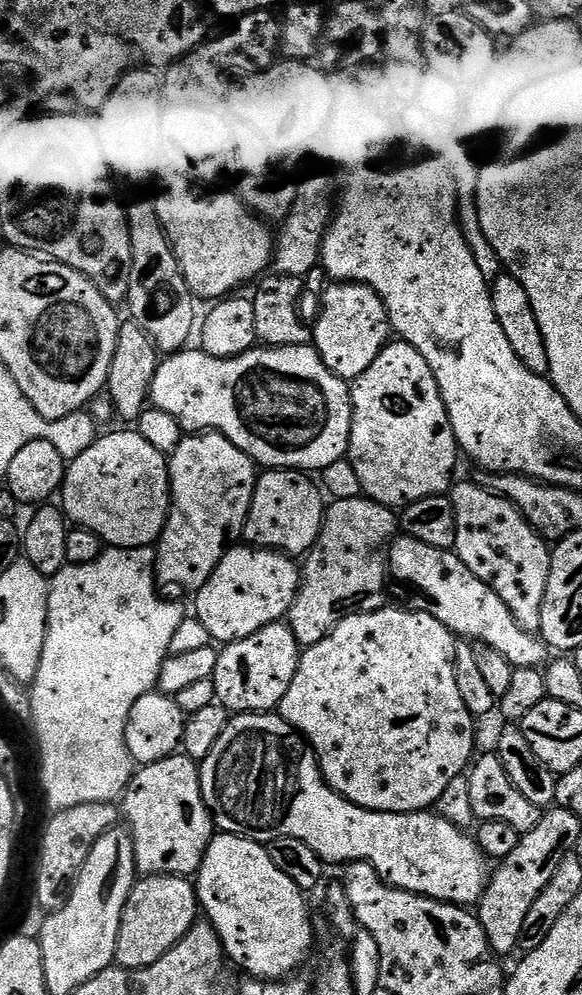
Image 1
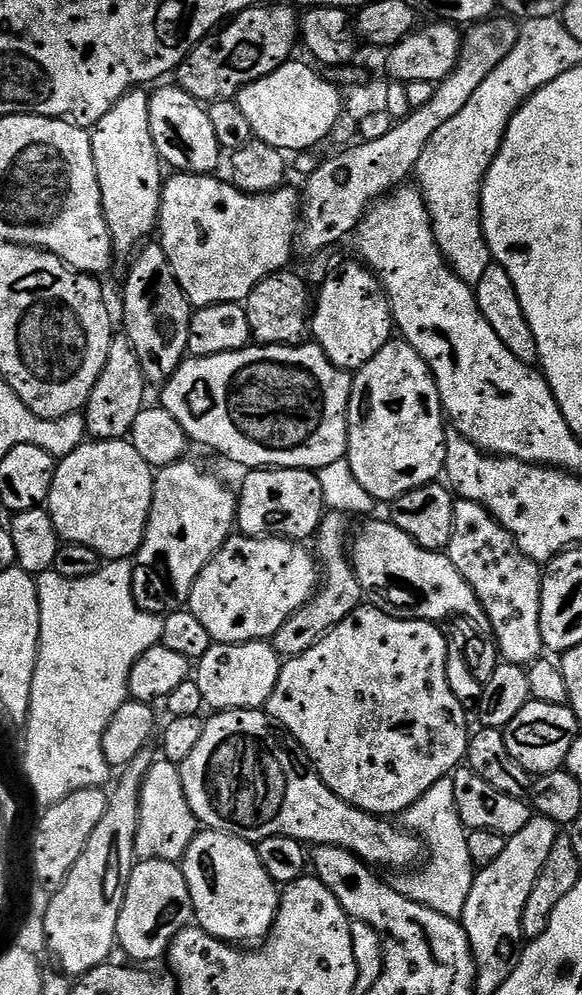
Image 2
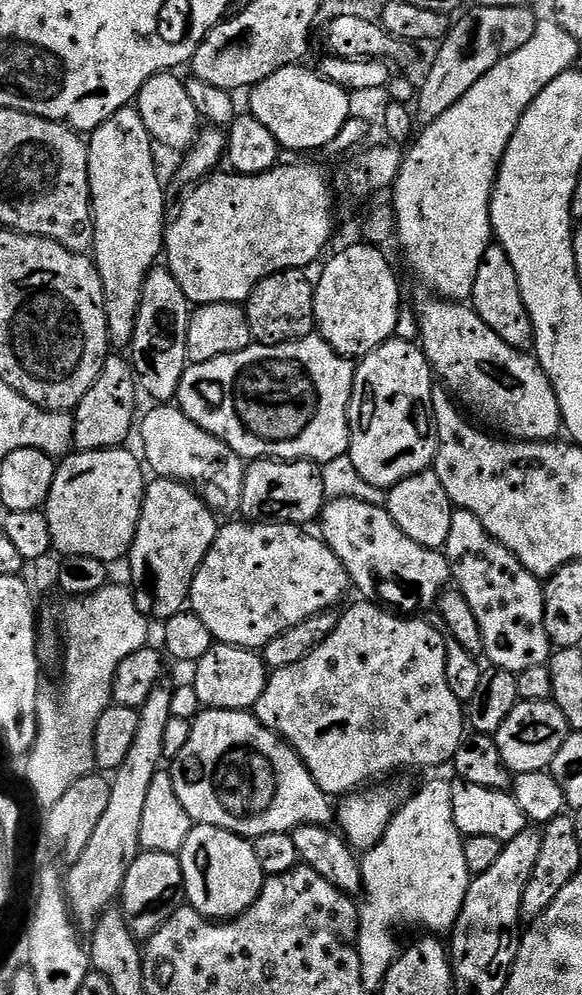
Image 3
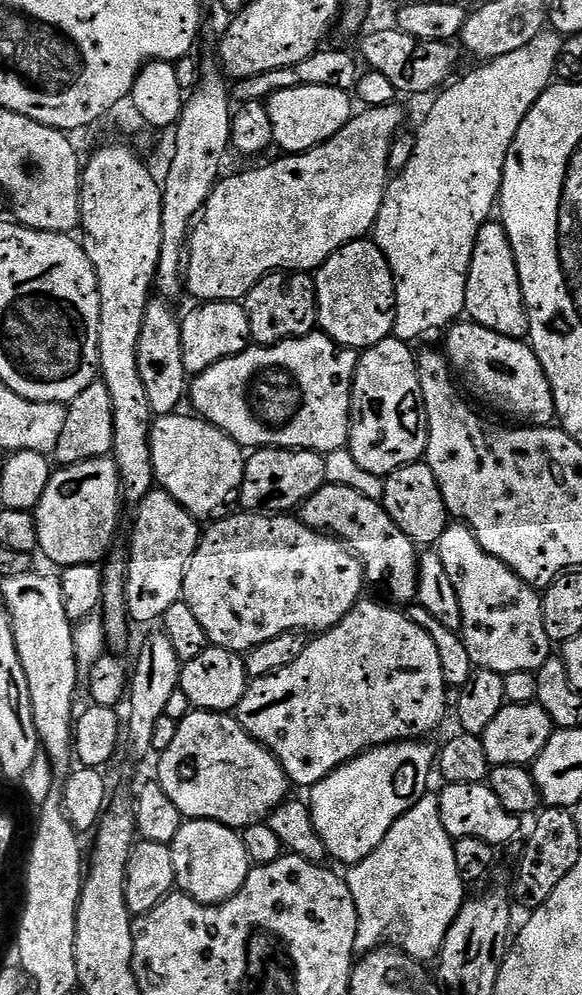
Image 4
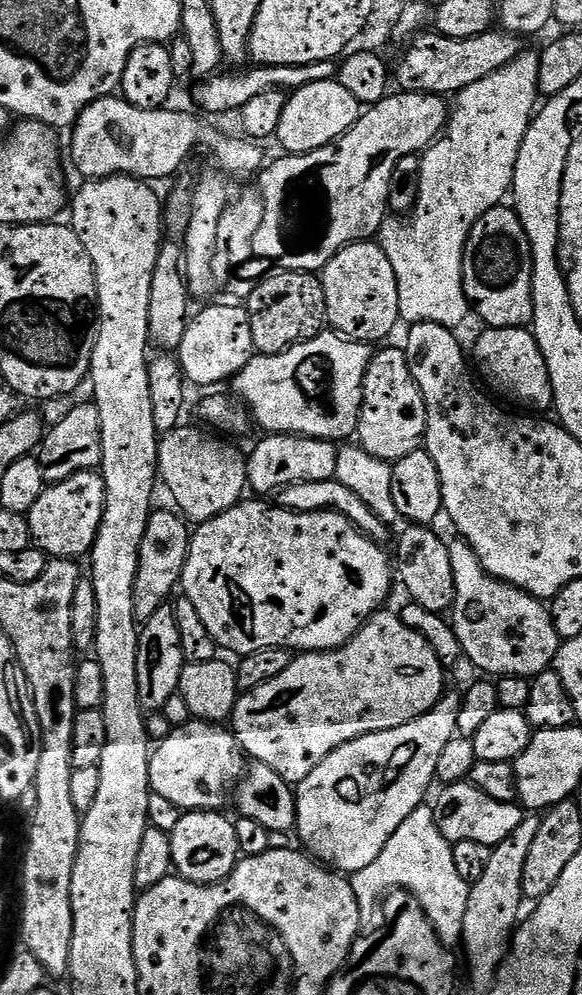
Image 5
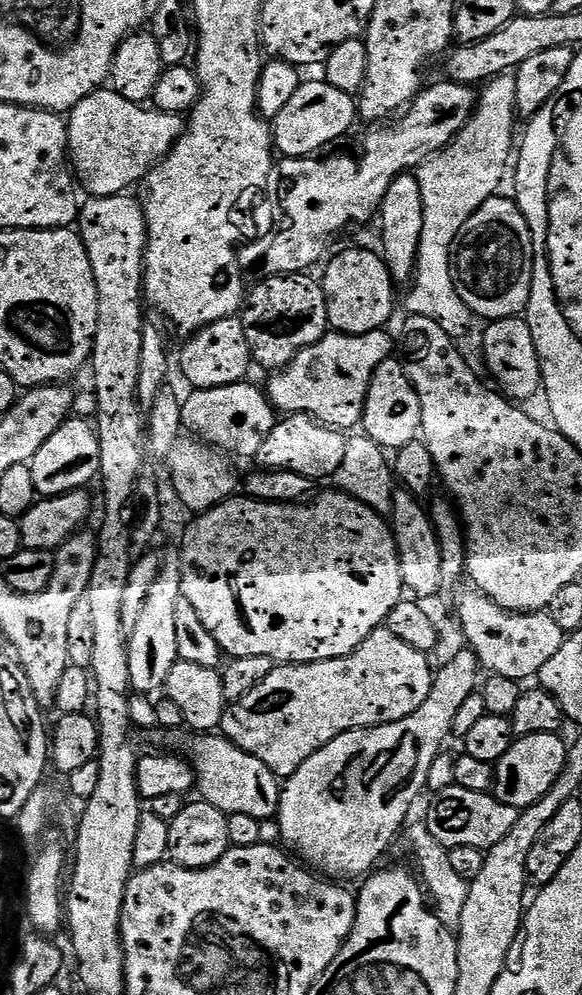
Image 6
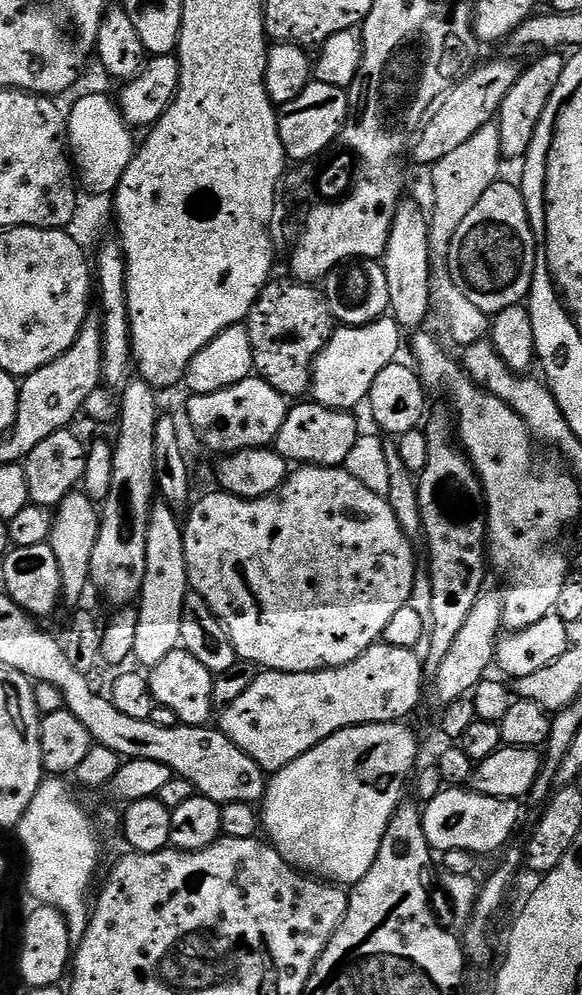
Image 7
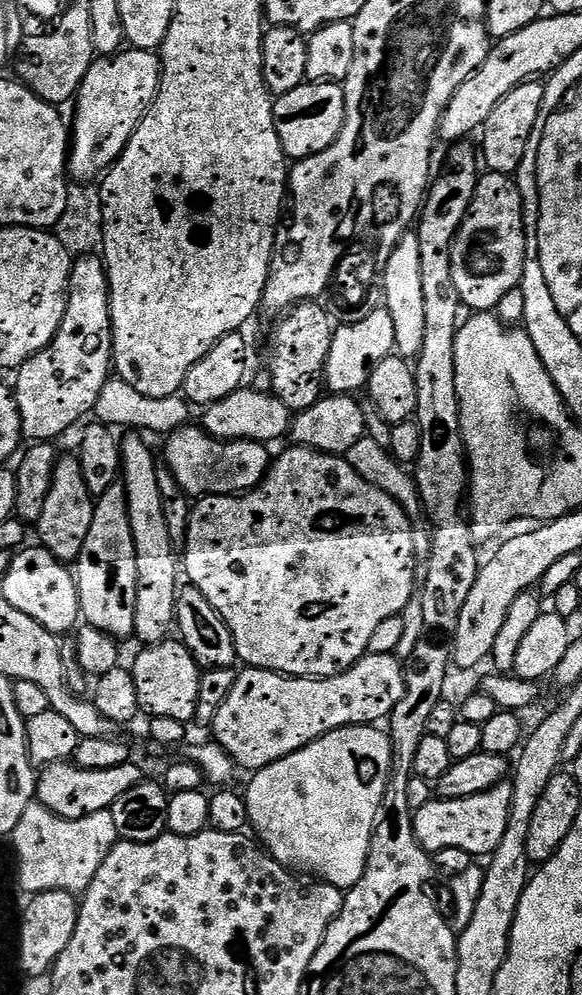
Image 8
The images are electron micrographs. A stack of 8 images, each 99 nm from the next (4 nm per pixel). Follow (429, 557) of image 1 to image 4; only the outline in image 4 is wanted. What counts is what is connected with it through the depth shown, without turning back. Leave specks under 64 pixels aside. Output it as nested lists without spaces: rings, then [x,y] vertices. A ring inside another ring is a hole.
[[[325,482],[300,505],[298,519],[305,529],[312,531],[313,528],[316,532],[344,536],[345,542],[360,555],[364,563],[364,576],[368,579],[367,595],[380,602],[404,606],[400,604],[417,599],[417,545],[412,543],[409,536],[402,534],[402,530],[398,530],[396,523],[384,513],[383,503],[376,501],[375,504],[363,494],[359,488]]]

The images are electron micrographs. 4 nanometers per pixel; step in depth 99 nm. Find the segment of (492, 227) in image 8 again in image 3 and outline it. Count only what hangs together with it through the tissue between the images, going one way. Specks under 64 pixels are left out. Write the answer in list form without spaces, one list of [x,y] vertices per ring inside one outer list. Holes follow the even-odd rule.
[[[489,246],[480,263],[480,270],[476,273],[472,283],[472,294],[470,297],[471,307],[480,316],[502,342],[517,350],[528,350],[533,347],[532,323],[528,317],[526,306],[520,297],[520,287],[514,266],[510,258],[499,246]]]

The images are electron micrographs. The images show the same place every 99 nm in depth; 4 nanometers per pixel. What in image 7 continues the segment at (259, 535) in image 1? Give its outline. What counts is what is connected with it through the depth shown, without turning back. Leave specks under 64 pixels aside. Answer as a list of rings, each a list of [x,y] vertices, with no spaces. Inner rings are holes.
[[[315,402],[293,403],[278,431],[274,451],[296,466],[316,464],[320,468],[341,467],[346,462],[346,454],[354,450],[354,442],[362,435],[362,428],[356,425],[352,416],[355,415],[351,411],[327,408]]]

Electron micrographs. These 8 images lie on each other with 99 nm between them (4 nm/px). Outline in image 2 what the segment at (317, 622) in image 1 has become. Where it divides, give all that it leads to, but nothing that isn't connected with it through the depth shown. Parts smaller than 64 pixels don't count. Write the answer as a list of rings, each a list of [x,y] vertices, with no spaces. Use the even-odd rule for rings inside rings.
[[[329,511],[324,519],[320,521],[318,541],[320,540],[320,556],[324,559],[324,568],[322,564],[324,585],[322,585],[321,588],[318,588],[318,591],[307,604],[304,604],[298,611],[292,613],[292,617],[276,631],[275,636],[271,637],[270,643],[281,658],[291,658],[293,656],[306,654],[306,650],[310,650],[310,646],[314,646],[320,641],[331,628],[341,624],[355,608],[361,607],[362,589],[358,582],[358,578],[356,577],[356,569],[352,567],[351,559],[349,559],[350,548],[348,543],[350,540],[350,532],[348,536],[348,522],[350,522],[350,520],[347,515],[335,511]]]

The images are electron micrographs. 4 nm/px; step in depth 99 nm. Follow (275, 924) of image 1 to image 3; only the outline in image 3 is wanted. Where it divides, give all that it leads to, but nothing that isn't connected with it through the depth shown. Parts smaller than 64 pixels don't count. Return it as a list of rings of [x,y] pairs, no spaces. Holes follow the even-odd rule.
[[[196,824],[189,830],[178,855],[184,875],[183,895],[188,895],[187,903],[200,916],[213,922],[235,920],[260,893],[265,874],[258,866],[251,839],[209,824]]]

